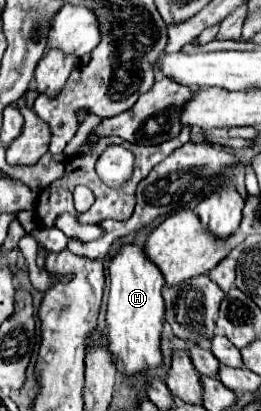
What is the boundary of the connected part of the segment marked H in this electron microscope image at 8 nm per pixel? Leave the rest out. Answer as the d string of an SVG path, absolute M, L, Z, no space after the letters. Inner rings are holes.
M123 243L119 253L109 259L109 305L107 305L107 337L109 349L117 357L119 367L127 375L143 373L151 367L161 365L161 327L163 327L163 297L161 287L165 283L159 267L149 261L143 245L139 243Z

